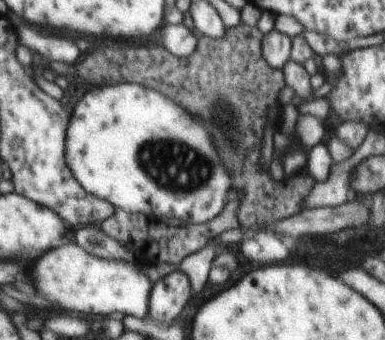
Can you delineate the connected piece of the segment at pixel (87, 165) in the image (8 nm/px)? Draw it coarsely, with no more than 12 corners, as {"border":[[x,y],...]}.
{"border":[[131,83],[71,111],[67,163],[115,209],[206,223],[231,191],[183,107]]}

